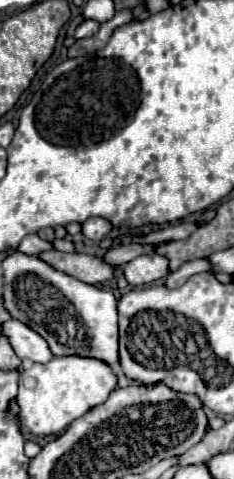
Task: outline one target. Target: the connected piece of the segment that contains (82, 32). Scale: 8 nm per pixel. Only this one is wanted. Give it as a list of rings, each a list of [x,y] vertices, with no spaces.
[[[84,20],[84,22],[76,28],[74,38],[88,38],[88,36],[96,34],[96,32],[98,32],[98,28],[100,28],[100,24],[98,24],[96,20]]]

